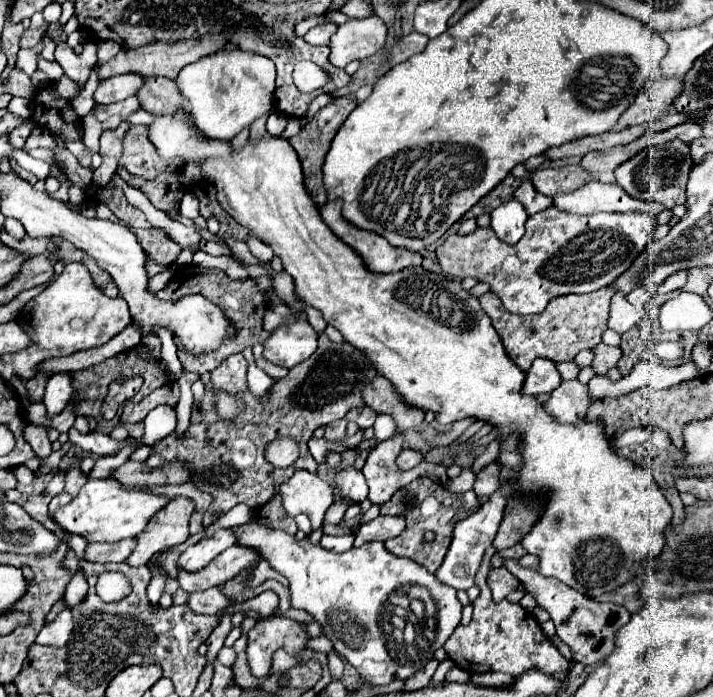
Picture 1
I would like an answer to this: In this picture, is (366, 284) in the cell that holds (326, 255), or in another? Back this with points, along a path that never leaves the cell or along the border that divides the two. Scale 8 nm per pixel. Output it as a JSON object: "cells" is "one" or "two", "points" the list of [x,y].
{"cells":"one","points":[[334,287]]}

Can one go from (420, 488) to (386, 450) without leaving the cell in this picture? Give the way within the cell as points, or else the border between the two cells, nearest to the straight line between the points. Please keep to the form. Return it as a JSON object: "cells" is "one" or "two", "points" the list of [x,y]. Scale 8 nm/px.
{"cells":"two","points":[[380,506],[389,501],[397,489],[406,487],[415,479],[428,477],[434,482],[445,484]]}

